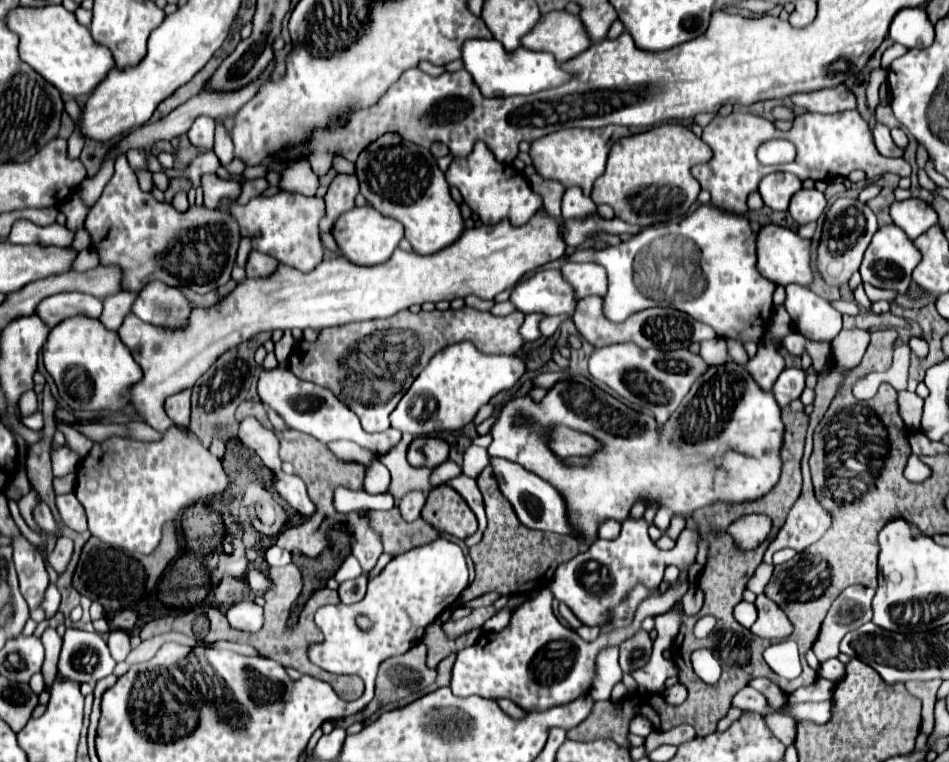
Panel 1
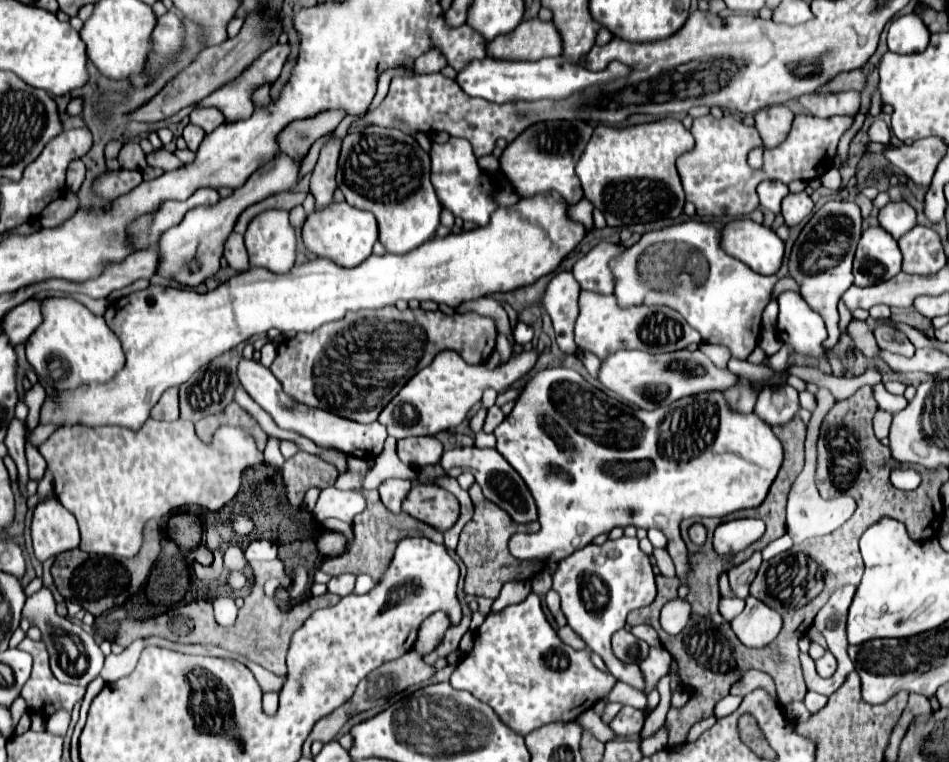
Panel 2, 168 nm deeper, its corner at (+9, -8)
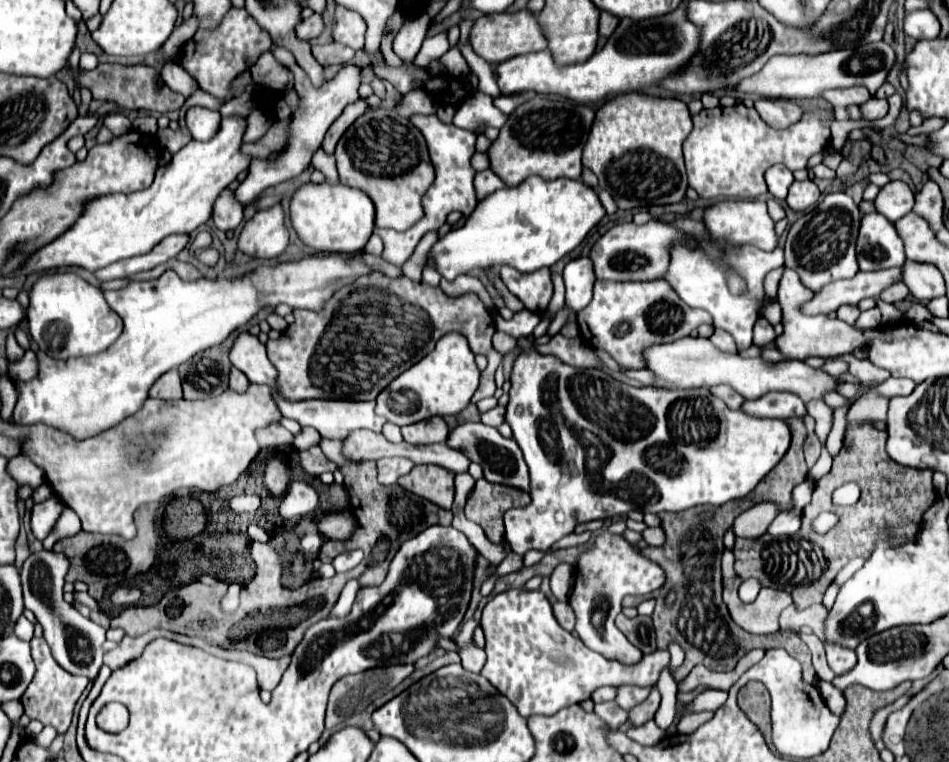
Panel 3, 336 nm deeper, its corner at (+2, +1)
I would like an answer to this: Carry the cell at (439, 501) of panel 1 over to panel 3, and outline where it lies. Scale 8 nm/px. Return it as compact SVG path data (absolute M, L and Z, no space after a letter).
M415 466L407 476L399 480L405 490L437 504L439 508L451 510L453 506L453 478L455 474L439 466Z

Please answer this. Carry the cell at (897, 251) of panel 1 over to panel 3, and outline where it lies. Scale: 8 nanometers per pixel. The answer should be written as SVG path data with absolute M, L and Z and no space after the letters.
M879 212L865 214L861 220L857 238L857 260L859 270L863 272L903 266L907 260L895 226Z

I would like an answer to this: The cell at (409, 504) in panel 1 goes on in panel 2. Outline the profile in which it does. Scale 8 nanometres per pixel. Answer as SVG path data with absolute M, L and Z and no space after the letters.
M386 479L378 491L380 491L380 499L382 503L392 511L392 513L400 513L402 501L406 497L406 493L410 491L412 483L406 479Z

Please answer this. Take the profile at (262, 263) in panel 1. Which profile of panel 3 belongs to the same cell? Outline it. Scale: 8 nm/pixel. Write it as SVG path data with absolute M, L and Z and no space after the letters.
M223 190L217 196L217 202L213 204L213 220L215 226L223 232L235 230L243 222L243 208L241 204L237 204L231 190Z

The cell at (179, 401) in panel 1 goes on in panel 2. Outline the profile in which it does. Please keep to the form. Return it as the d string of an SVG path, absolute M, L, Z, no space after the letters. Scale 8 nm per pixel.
M170 387L162 393L160 401L152 407L150 417L162 421L176 421L178 419L178 387Z

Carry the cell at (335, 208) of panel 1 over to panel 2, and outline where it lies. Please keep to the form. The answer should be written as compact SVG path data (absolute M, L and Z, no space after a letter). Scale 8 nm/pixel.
M332 137L320 151L320 157L316 161L316 167L312 171L310 191L316 197L316 207L326 207L332 203L332 193L336 189L336 167L338 167L338 153L340 153L342 139Z

